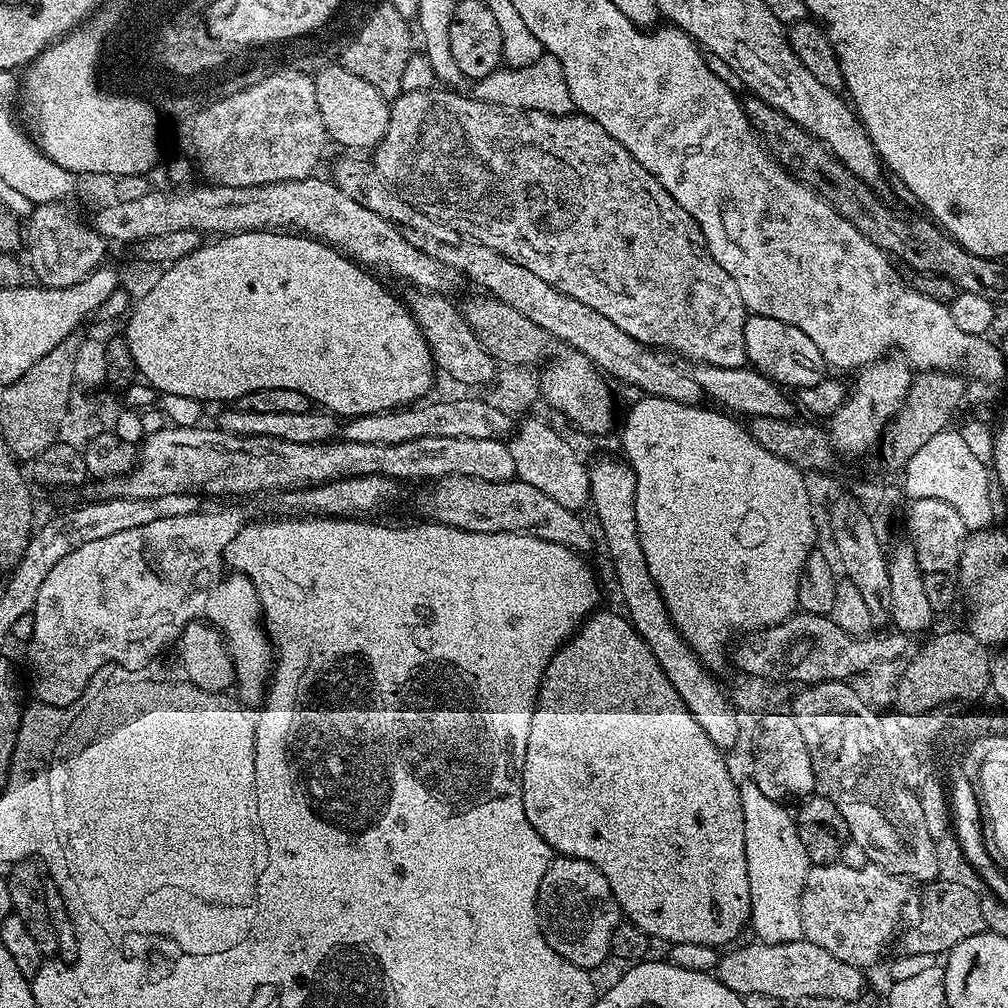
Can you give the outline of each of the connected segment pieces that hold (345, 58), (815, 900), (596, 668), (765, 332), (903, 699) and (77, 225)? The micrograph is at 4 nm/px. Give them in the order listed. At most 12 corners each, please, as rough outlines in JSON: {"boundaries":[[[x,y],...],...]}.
{"boundaries":[[[378,3],[339,63],[391,102],[404,91],[413,25]],[[871,862],[809,867],[804,939],[868,970],[909,885]],[[627,615],[548,659],[530,826],[627,923],[749,927],[725,753]],[[749,315],[748,364],[799,390],[826,365],[798,326]],[[938,633],[903,665],[899,711],[971,701],[992,683],[989,649]],[[67,203],[26,220],[35,283],[65,288],[101,267],[106,241]]]}

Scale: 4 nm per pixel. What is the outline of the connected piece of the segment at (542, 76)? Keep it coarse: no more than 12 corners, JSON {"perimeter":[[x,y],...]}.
{"perimeter":[[562,62],[501,66],[471,85],[478,102],[523,112],[573,111]]}

